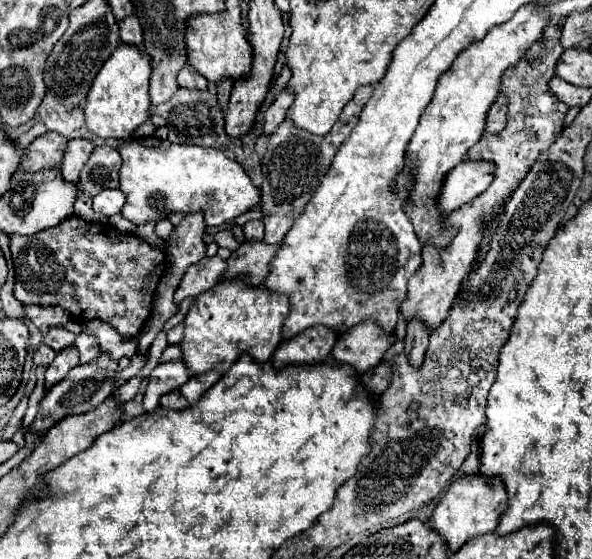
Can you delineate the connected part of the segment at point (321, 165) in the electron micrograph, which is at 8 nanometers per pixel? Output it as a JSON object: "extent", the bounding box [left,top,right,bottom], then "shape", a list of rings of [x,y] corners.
{"extent":[262,86,374,244],"shape":[[[362,86],[356,90],[352,102],[348,102],[343,108],[334,128],[326,136],[314,136],[302,128],[298,128],[288,118],[276,128],[276,132],[270,136],[270,142],[266,146],[266,154],[262,156],[262,222],[266,226],[264,240],[270,244],[278,244],[284,240],[286,232],[292,228],[292,222],[300,216],[300,210],[304,210],[308,198],[316,192],[316,186],[320,186],[322,176],[328,172],[328,166],[332,164],[332,158],[336,156],[336,150],[340,148],[340,142],[344,142],[350,132],[354,130],[362,108],[366,106],[368,98],[372,96],[374,86]]]}

